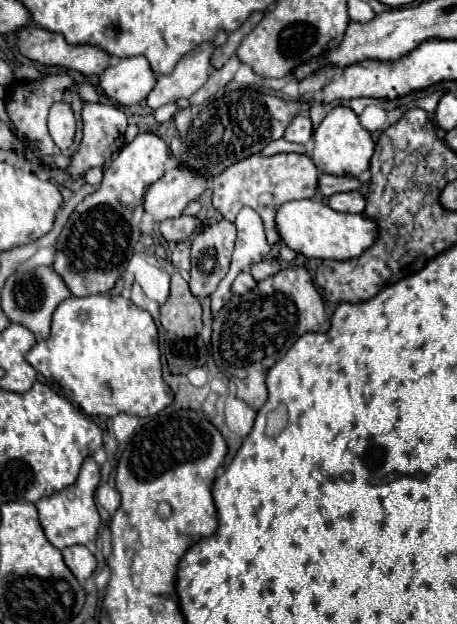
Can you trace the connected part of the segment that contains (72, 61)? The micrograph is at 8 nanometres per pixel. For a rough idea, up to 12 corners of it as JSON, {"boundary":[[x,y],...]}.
{"boundary":[[26,26],[18,48],[44,66],[102,74],[112,62],[106,50],[72,46],[62,34]]}

